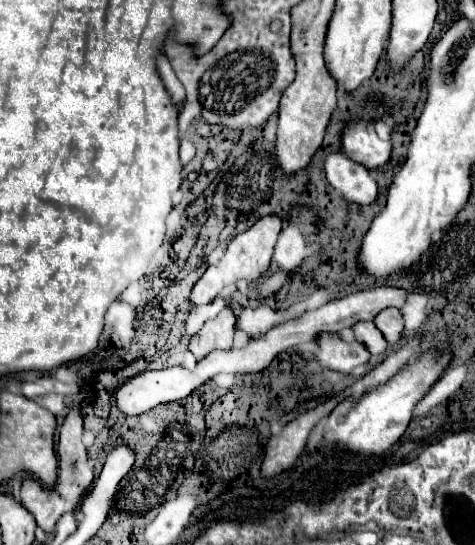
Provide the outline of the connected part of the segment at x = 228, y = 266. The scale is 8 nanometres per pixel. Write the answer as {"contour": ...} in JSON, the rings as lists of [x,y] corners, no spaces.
{"contour":[[[272,214],[272,216],[264,216],[260,218],[252,228],[248,228],[246,232],[242,232],[240,236],[236,236],[230,244],[228,244],[228,250],[224,254],[222,260],[218,260],[216,264],[210,264],[204,272],[204,276],[196,282],[196,286],[192,288],[192,294],[190,294],[190,302],[192,302],[192,308],[200,306],[200,304],[210,304],[216,296],[220,296],[220,292],[230,284],[230,282],[236,282],[240,278],[246,278],[250,282],[258,280],[270,266],[270,258],[272,258],[272,252],[274,252],[274,246],[276,246],[276,240],[278,240],[278,234],[282,230],[282,218]]]}

